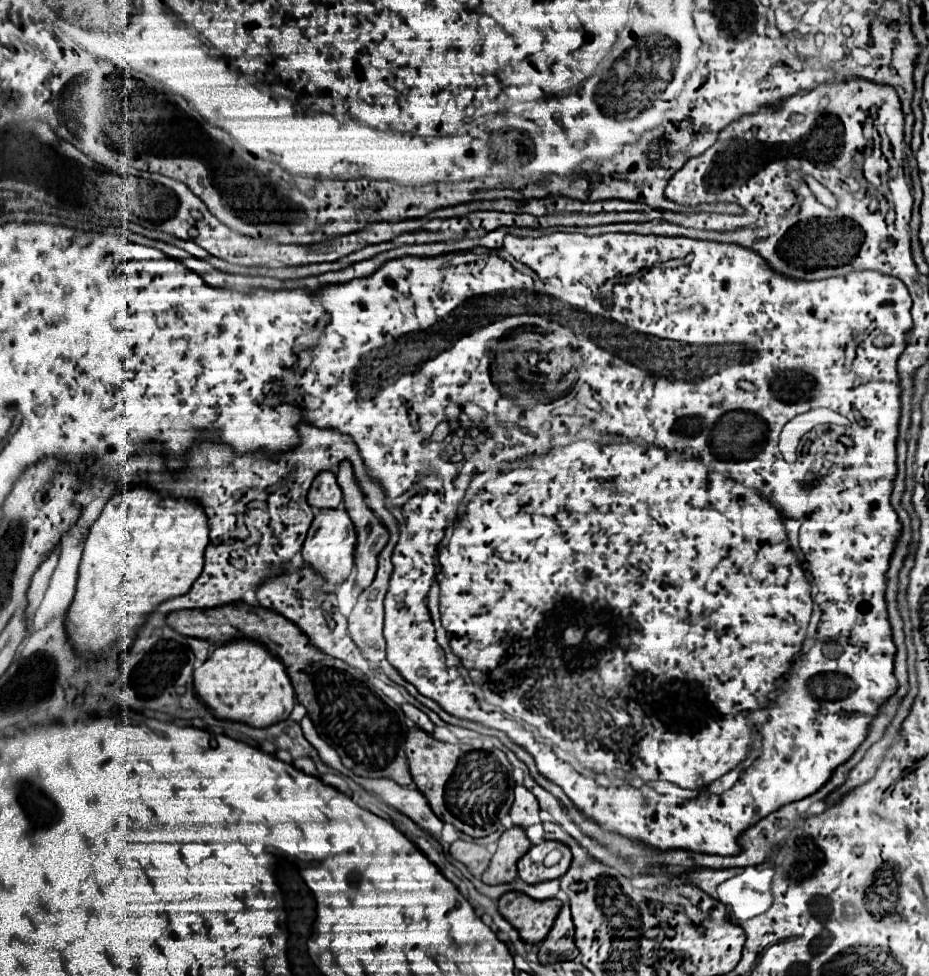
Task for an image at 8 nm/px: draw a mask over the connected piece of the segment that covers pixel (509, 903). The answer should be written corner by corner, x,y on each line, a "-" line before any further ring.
508,892
498,900
498,912
518,930
520,940
528,944
538,944
546,938
560,908
562,902
556,898
536,902
520,892

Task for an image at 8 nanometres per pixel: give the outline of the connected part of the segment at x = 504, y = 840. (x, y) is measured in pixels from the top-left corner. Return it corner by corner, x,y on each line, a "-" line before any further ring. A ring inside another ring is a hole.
514,826
502,834
498,840
498,850
488,866
488,870
482,874
484,884
508,884
514,880
516,874
516,862
530,850
530,842
522,828

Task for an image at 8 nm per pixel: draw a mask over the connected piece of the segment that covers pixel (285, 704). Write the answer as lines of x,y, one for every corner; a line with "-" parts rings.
234,640
218,646
212,656
194,670
194,694
218,720
244,722
252,728
266,728
286,720
296,704
282,662
262,644
250,640

